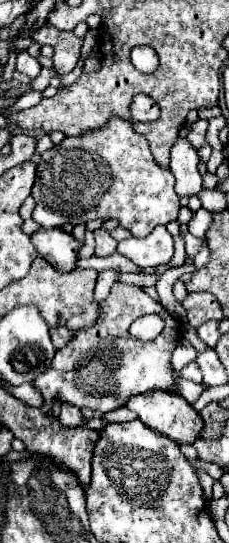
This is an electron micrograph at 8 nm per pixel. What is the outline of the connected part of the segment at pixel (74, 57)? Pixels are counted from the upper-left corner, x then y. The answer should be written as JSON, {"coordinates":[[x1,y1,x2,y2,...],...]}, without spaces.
{"coordinates":[[44,24,40,30,32,34,32,38,38,44,50,44,54,48,52,60,60,76,68,74,76,66,82,48,82,38,78,38,74,32,62,32,50,24]]}

